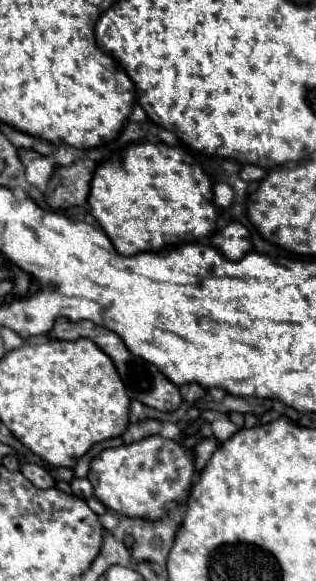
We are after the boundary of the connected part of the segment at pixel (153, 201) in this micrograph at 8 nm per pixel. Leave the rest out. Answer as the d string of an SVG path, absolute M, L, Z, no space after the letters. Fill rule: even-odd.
M134 143L122 153L122 157L112 157L96 169L88 201L92 207L92 215L102 225L116 251L120 255L132 257L144 251L158 253L164 247L176 247L178 243L196 243L214 235L220 209L214 205L212 187L212 179L206 175L206 171L190 151L182 147L170 147L166 143Z

